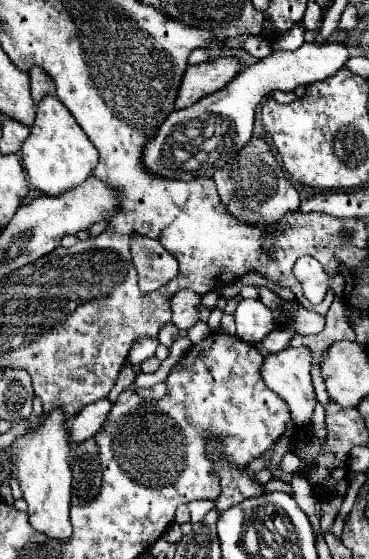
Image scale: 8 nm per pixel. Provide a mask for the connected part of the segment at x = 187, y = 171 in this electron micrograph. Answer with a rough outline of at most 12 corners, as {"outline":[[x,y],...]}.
{"outline":[[303,44],[171,112],[143,146],[161,178],[213,176],[251,140],[255,108],[345,66]]}

